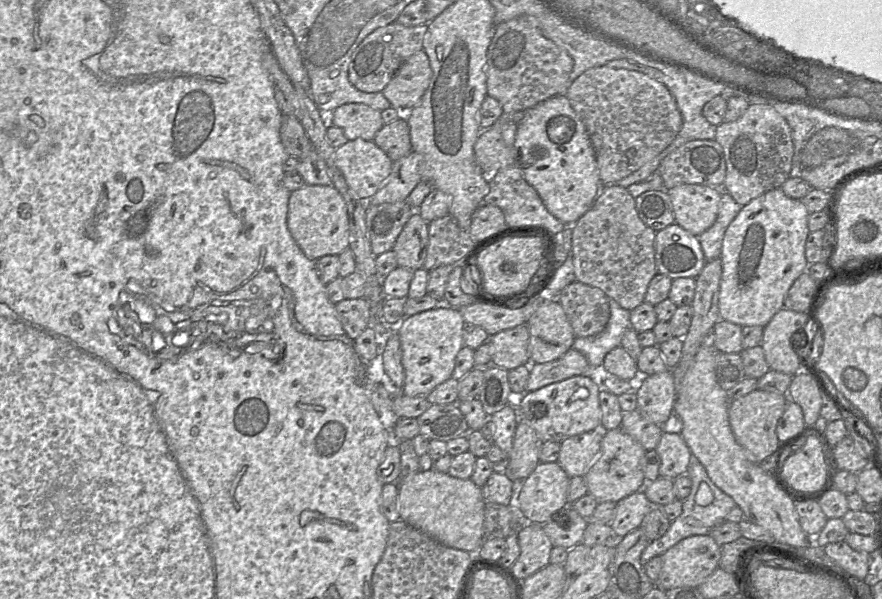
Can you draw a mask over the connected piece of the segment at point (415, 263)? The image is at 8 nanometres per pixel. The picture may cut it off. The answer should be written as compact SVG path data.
M414 211L398 235L393 251L398 266L411 271L424 268L428 248L428 222Z

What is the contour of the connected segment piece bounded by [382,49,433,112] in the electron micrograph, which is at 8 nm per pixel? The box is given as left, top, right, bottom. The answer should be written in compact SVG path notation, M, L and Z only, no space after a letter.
M420 50L401 65L382 93L393 108L407 112L420 102L432 75L429 58Z

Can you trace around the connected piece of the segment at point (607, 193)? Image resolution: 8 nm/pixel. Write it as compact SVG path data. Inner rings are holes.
M607 186L592 207L571 227L575 281L600 289L628 311L644 302L648 285L658 273L656 232L640 219L635 199L627 188Z

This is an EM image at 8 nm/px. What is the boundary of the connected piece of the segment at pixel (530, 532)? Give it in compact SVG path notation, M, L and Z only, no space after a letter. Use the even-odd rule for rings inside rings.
M526 523L517 536L520 555L511 569L524 580L550 563L553 545L541 524Z

